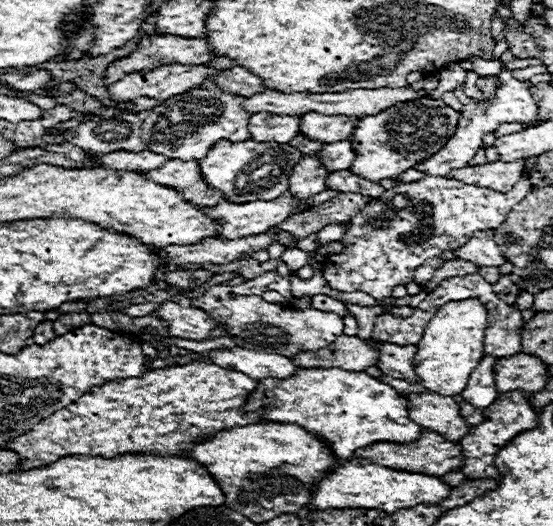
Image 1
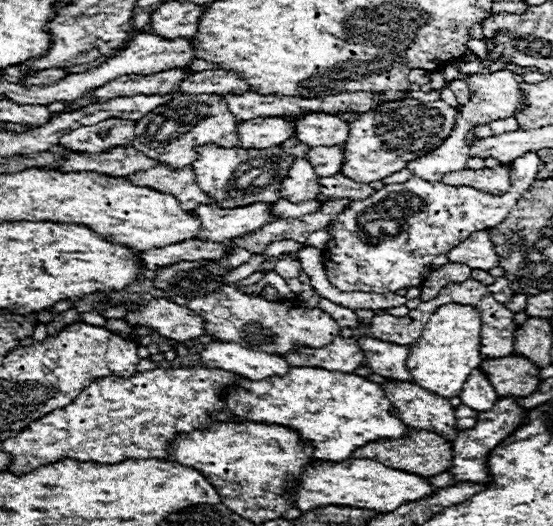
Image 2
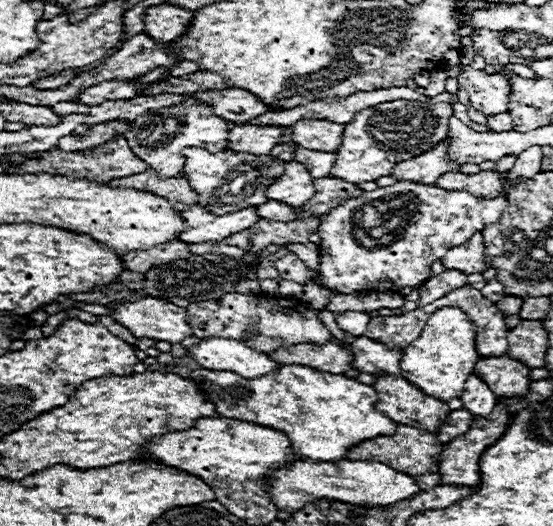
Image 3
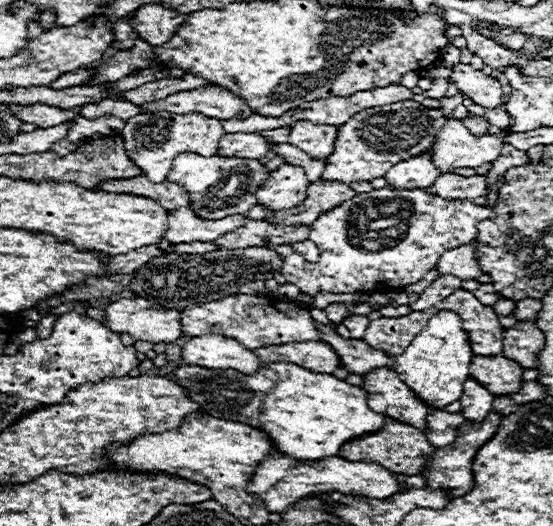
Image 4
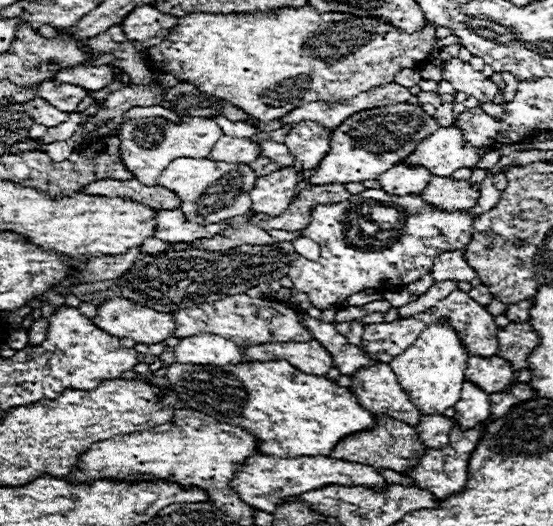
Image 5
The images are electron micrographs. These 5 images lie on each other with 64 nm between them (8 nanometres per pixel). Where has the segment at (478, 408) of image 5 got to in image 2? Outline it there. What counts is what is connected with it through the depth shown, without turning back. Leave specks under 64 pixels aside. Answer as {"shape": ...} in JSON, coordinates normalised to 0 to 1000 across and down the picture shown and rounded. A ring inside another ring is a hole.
{"shape":[[[864,700],[843,722],[843,741],[835,741],[832,760],[839,772],[850,772],[861,783],[882,783],[893,772],[893,764],[901,760],[901,749],[893,745],[879,711]]]}

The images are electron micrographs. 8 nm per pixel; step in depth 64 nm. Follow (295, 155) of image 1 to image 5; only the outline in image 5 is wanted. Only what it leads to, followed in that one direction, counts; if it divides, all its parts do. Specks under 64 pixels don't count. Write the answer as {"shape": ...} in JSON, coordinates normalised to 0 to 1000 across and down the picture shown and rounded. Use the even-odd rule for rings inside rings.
{"shape":[[[318,300],[307,316],[286,335],[286,354],[311,361],[329,392],[336,418],[351,426],[387,426],[423,411],[438,411],[452,399],[452,361],[459,357],[463,335],[452,316],[423,316],[409,308],[380,308],[373,300]]]}

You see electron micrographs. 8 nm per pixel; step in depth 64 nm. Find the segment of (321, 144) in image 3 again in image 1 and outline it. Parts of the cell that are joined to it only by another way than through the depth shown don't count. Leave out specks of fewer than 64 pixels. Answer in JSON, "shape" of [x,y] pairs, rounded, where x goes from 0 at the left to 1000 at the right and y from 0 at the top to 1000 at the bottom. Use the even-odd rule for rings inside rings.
{"shape":[[[550,217],[542,221],[542,255],[582,274],[600,274],[633,262],[640,247],[640,232],[644,224],[615,221],[615,217],[604,221]]]}

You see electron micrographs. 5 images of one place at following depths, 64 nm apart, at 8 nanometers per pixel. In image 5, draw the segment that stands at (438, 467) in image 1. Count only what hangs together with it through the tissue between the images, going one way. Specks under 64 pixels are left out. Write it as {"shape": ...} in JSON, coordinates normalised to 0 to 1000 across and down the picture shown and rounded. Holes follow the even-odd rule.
{"shape":[[[676,787],[680,795],[680,810],[669,817],[655,817],[633,829],[622,829],[604,856],[597,859],[597,871],[611,871],[611,875],[626,875],[626,878],[647,878],[647,882],[665,882],[676,890],[702,890],[712,897],[734,897],[745,894],[756,878],[756,871],[763,871],[763,863],[770,863],[770,852],[763,848],[756,825],[749,821],[745,810],[738,810],[734,802],[723,802],[716,795],[705,795],[698,787]]]}

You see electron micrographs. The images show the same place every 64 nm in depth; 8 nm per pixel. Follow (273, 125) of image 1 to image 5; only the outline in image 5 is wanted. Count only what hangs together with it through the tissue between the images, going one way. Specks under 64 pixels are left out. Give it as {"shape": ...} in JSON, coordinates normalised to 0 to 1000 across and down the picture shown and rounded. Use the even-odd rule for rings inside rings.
{"shape":[[[401,259],[376,293],[376,304],[416,312],[452,312],[463,300],[467,300],[463,270],[452,270],[448,262],[416,262],[416,259]]]}

